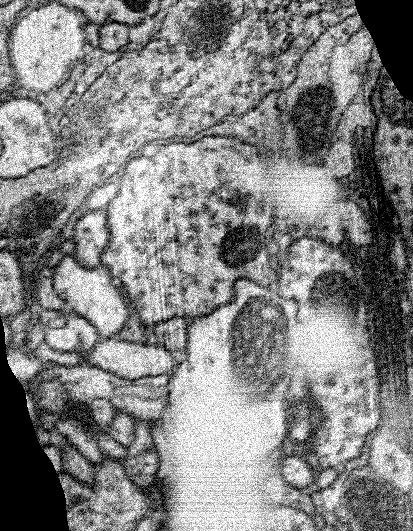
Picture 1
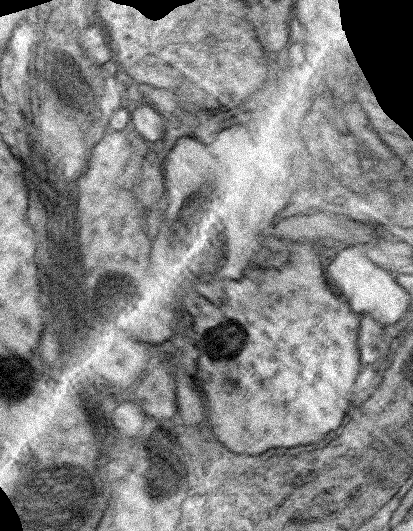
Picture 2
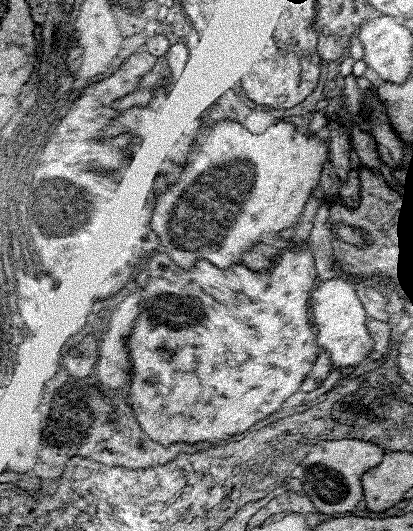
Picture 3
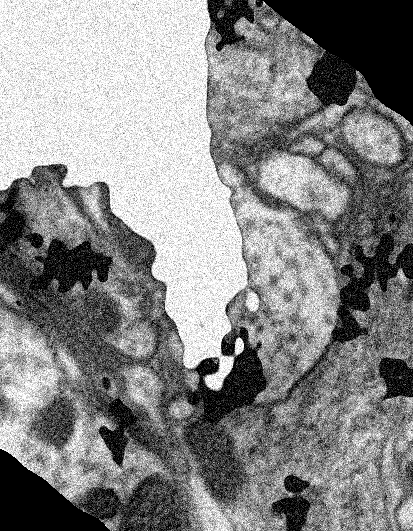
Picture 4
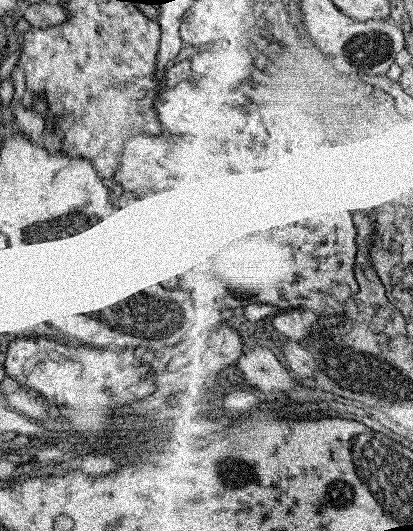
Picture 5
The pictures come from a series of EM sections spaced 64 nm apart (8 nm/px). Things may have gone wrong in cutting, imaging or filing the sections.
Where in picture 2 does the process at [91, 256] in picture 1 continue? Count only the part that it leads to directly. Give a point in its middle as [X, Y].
[372, 343]

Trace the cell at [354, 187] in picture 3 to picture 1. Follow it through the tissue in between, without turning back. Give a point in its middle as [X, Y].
[101, 410]

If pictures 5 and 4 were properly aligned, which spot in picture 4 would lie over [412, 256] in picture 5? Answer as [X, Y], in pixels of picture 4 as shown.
[348, 422]

